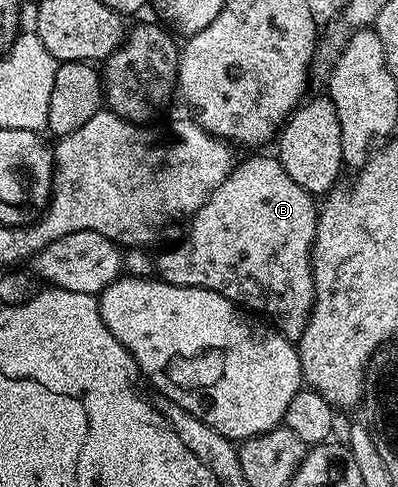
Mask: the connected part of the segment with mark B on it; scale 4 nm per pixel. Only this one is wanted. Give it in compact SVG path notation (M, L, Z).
M275 156L252 157L241 165L239 162L232 174L205 199L199 211L190 218L184 242L173 249L165 248L165 253L155 258L156 277L178 287L202 287L214 291L241 309L259 315L286 340L299 342L314 303L312 244L317 216L317 198L290 179L286 167L282 167Z

